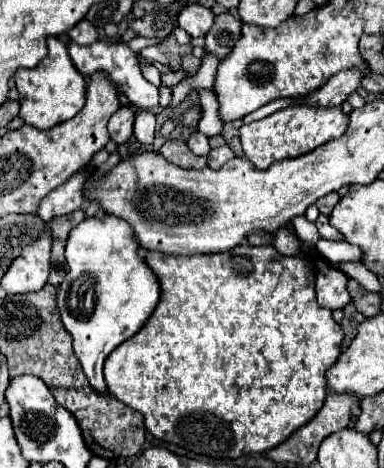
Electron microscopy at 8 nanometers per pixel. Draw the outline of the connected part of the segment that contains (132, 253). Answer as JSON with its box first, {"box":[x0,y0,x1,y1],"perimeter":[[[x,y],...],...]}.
{"box":[58,214,160,396],"perimeter":[[[104,214],[100,218],[86,218],[84,222],[80,222],[66,240],[66,262],[68,262],[68,274],[66,280],[58,286],[58,308],[62,314],[62,322],[64,328],[72,334],[74,352],[82,364],[82,370],[92,390],[98,392],[100,396],[106,396],[108,388],[102,374],[104,360],[118,344],[132,338],[146,324],[146,320],[150,318],[160,300],[160,282],[158,276],[146,264],[132,226],[114,214]]]}

